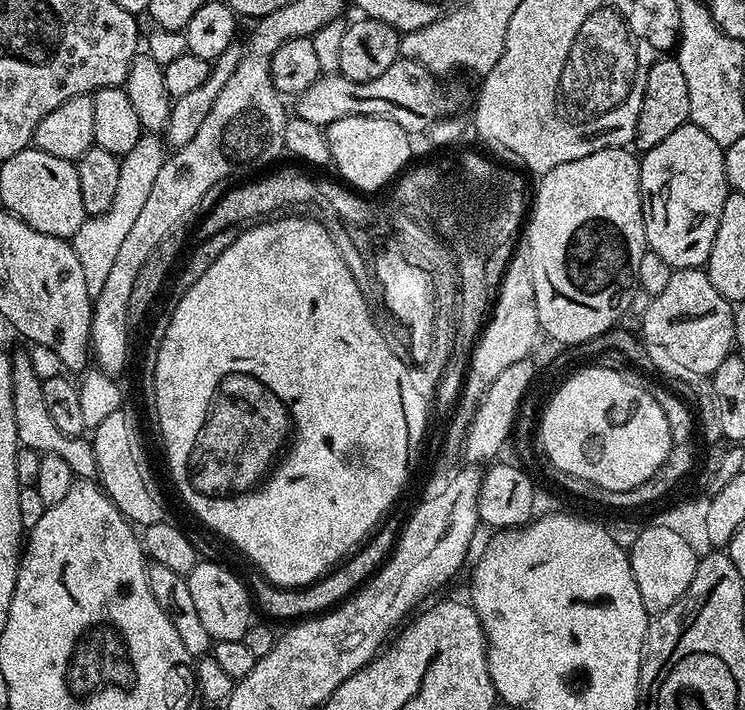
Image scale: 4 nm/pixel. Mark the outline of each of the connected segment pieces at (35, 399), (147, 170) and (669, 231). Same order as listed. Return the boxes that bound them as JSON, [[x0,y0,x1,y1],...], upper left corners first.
[[12,350,96,480],[70,135,166,298],[639,124,728,268]]

